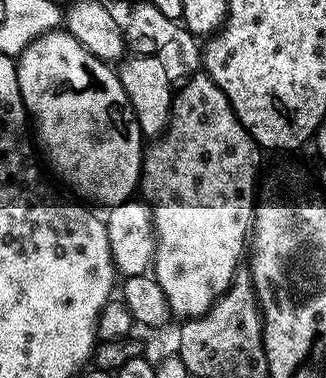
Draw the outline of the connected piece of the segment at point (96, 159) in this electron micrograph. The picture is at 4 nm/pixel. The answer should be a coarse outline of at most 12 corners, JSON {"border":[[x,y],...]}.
{"border":[[67,30],[16,60],[52,168],[133,199],[145,141],[111,63]]}

